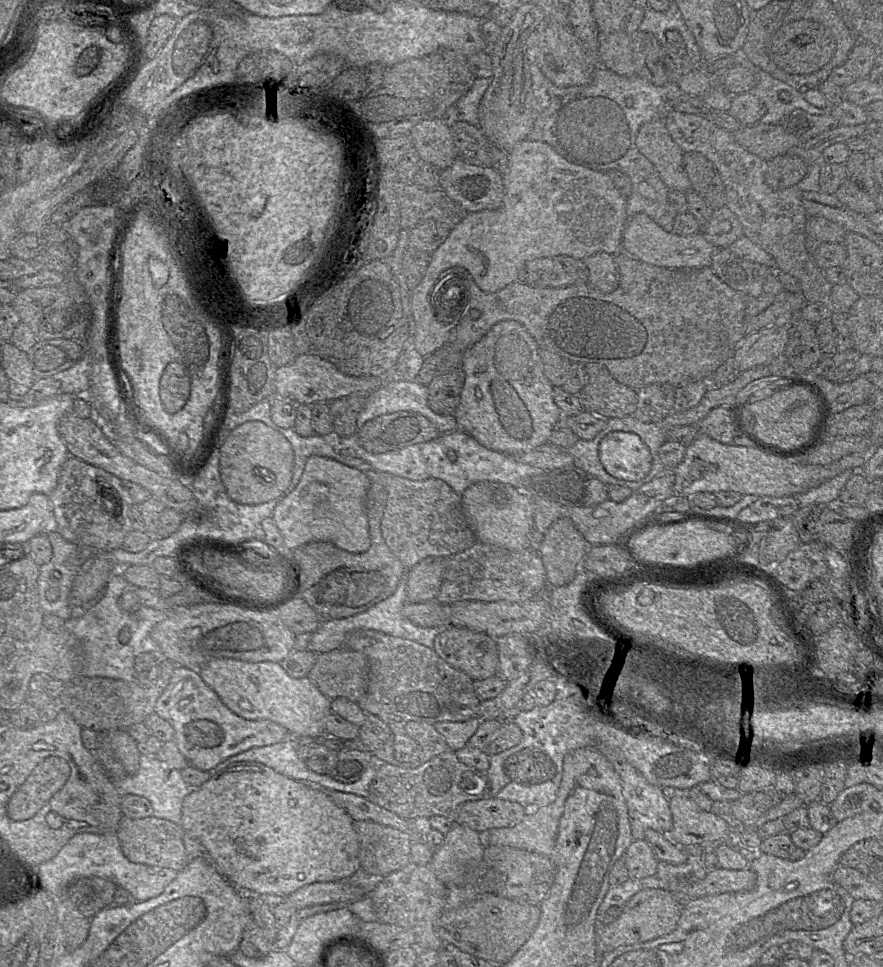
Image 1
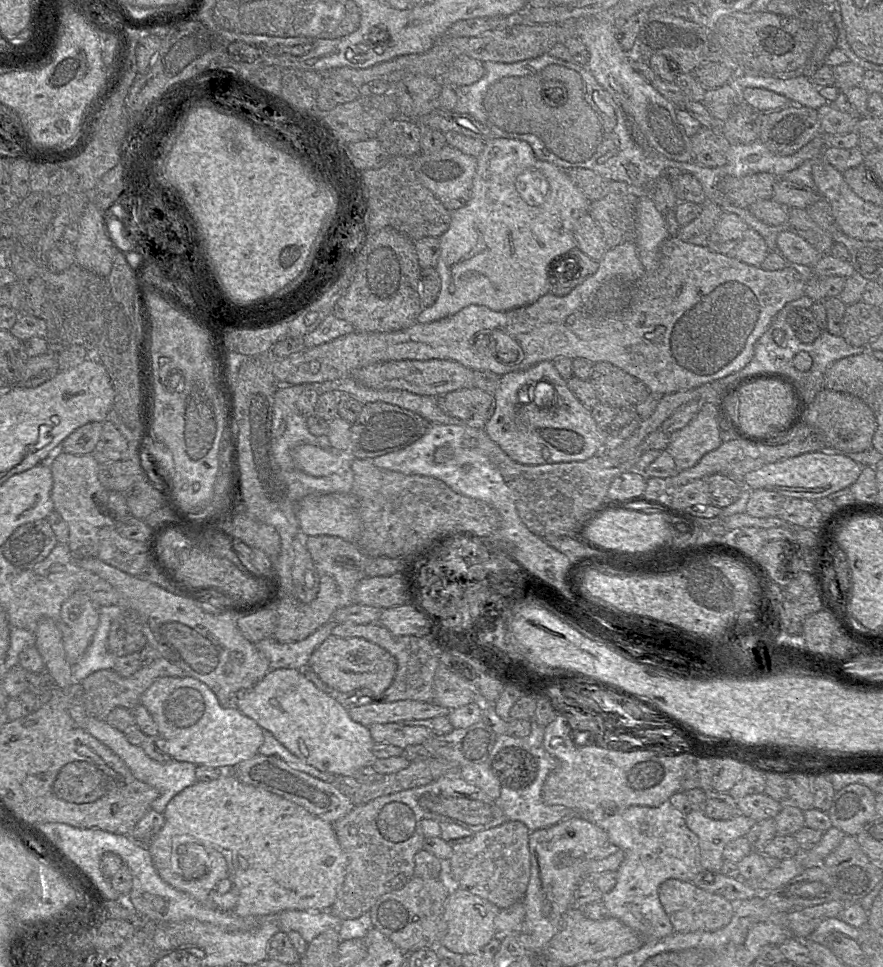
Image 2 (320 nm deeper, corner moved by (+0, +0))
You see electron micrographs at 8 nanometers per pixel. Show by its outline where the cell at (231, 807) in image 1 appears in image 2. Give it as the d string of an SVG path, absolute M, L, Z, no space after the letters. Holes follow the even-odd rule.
M222 772L216 779L197 781L176 794L167 804L164 812L164 824L147 845L161 878L173 888L187 893L202 905L240 917L261 917L283 911L328 911L333 905L343 884L347 867L347 856L342 850L332 824L309 813L306 809L267 790L244 784L228 772Z

